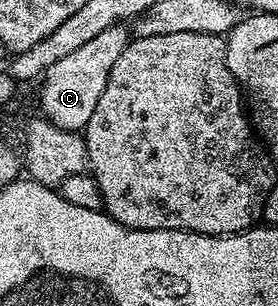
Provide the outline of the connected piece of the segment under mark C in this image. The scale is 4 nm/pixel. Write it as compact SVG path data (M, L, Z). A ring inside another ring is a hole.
M126 25L110 26L105 32L97 32L97 37L74 50L70 56L57 60L41 79L43 87L39 90L39 106L43 109L40 110L42 117L62 130L86 130L89 116L93 116L93 108L97 108L97 100L101 100L101 92L105 90L109 72L113 64L117 64L117 56L125 52L128 41Z

